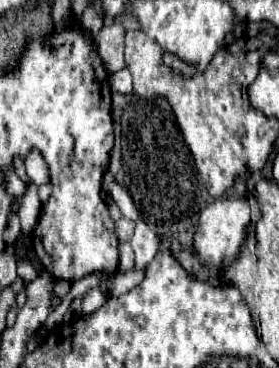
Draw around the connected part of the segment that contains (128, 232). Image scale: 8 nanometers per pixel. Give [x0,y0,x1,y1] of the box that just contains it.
[115,217,135,243]

